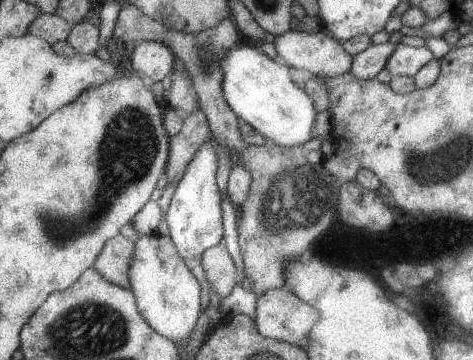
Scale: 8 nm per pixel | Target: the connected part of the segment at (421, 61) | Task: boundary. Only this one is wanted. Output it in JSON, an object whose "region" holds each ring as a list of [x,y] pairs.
{"region":[[[398,43],[392,56],[388,58],[386,68],[393,76],[409,76],[412,78],[418,71],[434,59],[434,55],[428,47],[411,47]]]}

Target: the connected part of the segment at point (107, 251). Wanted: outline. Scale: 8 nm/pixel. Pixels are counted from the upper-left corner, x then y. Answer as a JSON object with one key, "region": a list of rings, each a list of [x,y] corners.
{"region":[[[123,235],[109,240],[99,259],[94,264],[94,268],[112,282],[125,289],[130,289],[130,278],[128,278],[128,268],[132,260],[135,242]]]}

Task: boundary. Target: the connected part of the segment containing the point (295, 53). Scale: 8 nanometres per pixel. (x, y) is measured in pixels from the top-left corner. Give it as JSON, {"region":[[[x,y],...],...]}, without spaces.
{"region":[[[289,29],[288,31],[276,36],[274,45],[277,50],[278,58],[283,64],[289,67],[302,68],[320,77],[340,76],[351,70],[353,56],[344,50],[343,43],[336,38],[326,36],[324,32],[317,33],[299,32]]]}

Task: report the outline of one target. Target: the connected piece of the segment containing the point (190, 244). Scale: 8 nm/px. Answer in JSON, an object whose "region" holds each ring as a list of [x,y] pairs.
{"region":[[[210,131],[208,140],[198,148],[194,158],[190,160],[182,178],[178,181],[176,191],[172,196],[165,219],[169,226],[169,236],[175,242],[180,256],[186,261],[188,268],[203,284],[203,307],[206,309],[210,304],[212,288],[208,282],[207,273],[204,272],[203,254],[210,246],[222,242],[224,224],[222,224],[222,208],[220,208],[220,192],[216,188],[216,138]]]}

